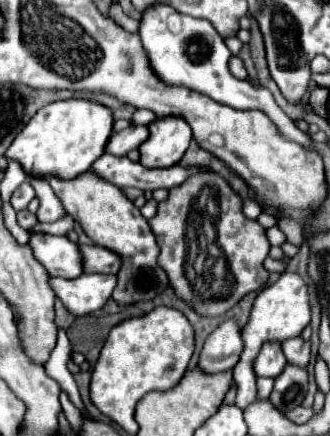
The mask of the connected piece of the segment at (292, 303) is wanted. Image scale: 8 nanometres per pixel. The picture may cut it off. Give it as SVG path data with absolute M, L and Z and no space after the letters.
M283 273L279 277L277 283L265 287L255 303L253 303L253 309L251 309L251 315L249 315L249 321L247 325L243 327L241 331L241 337L243 337L243 353L241 353L241 359L239 363L235 365L233 369L233 379L237 381L237 401L241 409L245 409L249 403L255 401L255 373L253 373L253 361L255 357L259 355L263 343L269 343L269 341L277 341L277 343L283 343L285 339L291 339L291 337L299 337L301 331L309 325L311 321L311 309L309 309L309 295L307 295L307 285L303 283L303 279L297 275L297 273Z

